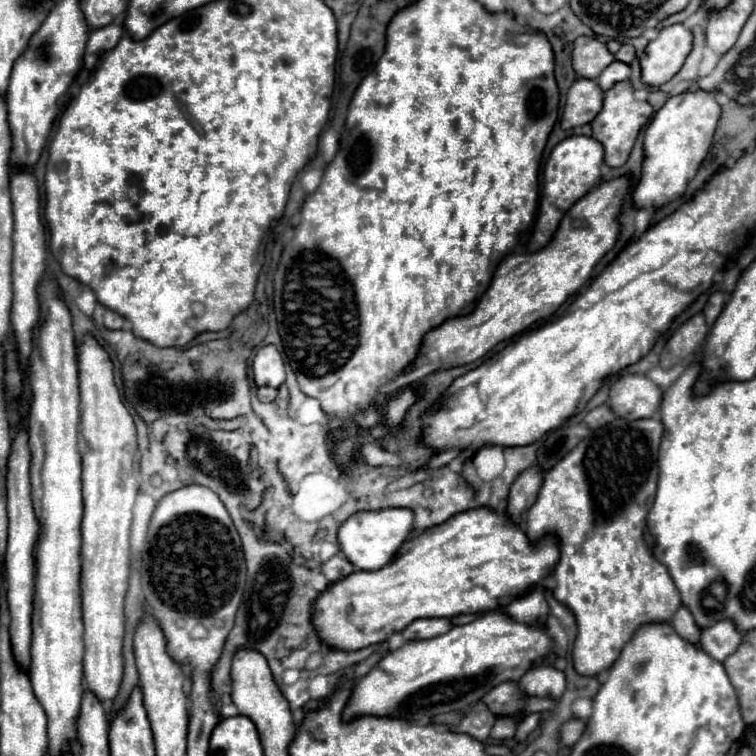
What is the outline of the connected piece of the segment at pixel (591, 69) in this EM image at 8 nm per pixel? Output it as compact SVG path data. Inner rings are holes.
M580 36L574 42L574 52L572 52L572 68L578 76L596 80L600 72L614 62L614 56L608 52L608 48L598 42L596 38Z

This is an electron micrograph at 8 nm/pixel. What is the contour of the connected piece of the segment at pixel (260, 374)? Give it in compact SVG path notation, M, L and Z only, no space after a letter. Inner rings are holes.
M262 346L254 356L252 370L254 370L254 382L258 386L278 388L286 378L284 360L276 350L276 346Z

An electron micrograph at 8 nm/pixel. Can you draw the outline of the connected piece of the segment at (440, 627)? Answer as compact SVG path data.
M424 618L424 620L414 620L408 628L404 628L402 636L404 640L426 640L442 636L450 628L452 628L450 618Z

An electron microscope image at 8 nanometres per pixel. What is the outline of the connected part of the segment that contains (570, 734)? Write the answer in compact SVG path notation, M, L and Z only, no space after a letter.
M572 718L568 720L564 726L562 726L562 732L560 732L560 738L562 738L562 744L564 746L574 746L578 742L578 738L582 736L584 732L584 722L578 720L578 718Z

